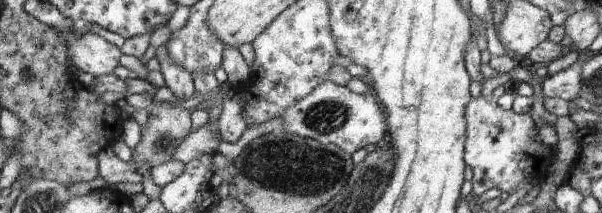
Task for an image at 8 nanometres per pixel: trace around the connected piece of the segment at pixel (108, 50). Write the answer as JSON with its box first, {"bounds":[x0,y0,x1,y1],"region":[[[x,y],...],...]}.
{"bounds":[61,30,121,77],"region":[[[61,30],[68,41],[68,54],[73,65],[83,72],[96,77],[113,75],[121,65],[121,48],[111,45],[105,37],[95,33],[85,33],[72,39],[72,30]]]}

